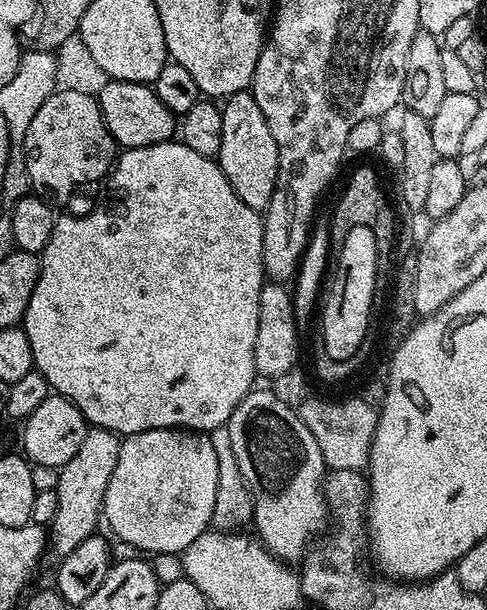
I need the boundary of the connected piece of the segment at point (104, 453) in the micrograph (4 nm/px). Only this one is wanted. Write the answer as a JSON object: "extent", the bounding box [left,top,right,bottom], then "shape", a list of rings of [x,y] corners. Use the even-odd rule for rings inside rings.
{"extent":[50,427,121,558],"shape":[[[89,427],[86,438],[82,438],[82,446],[78,446],[78,454],[70,458],[60,469],[58,486],[58,510],[50,525],[50,548],[63,558],[74,550],[74,546],[86,542],[97,531],[96,523],[101,523],[104,510],[106,486],[110,486],[110,474],[114,474],[114,465],[118,463],[118,450],[121,437],[105,428]]]}

